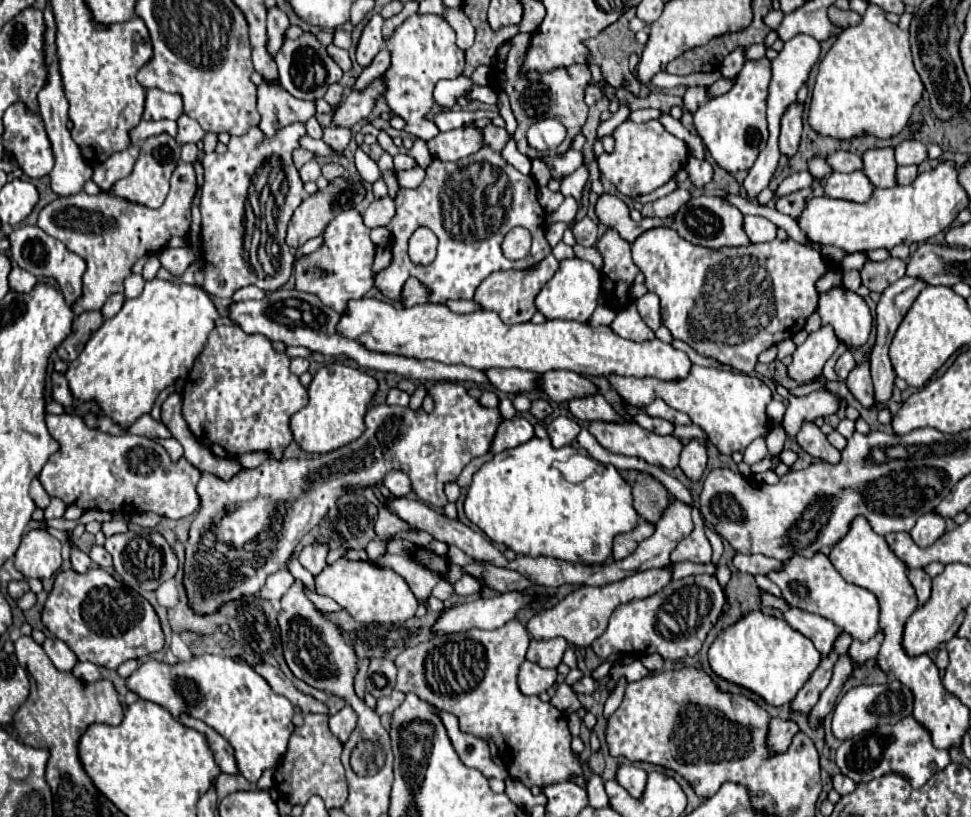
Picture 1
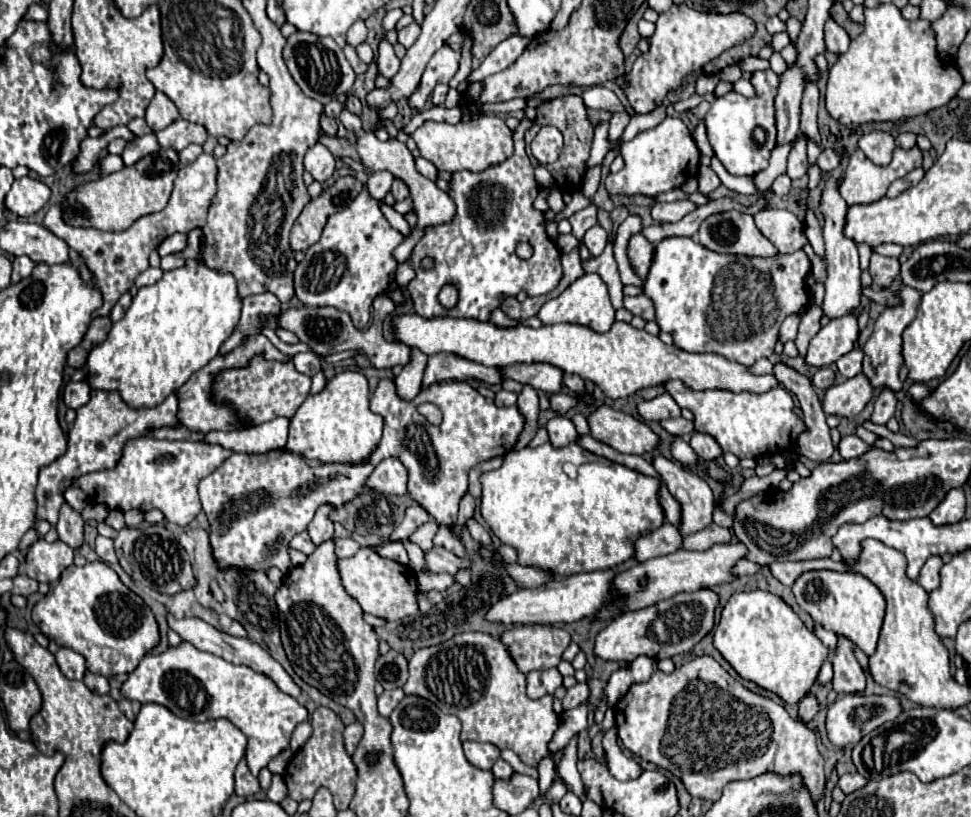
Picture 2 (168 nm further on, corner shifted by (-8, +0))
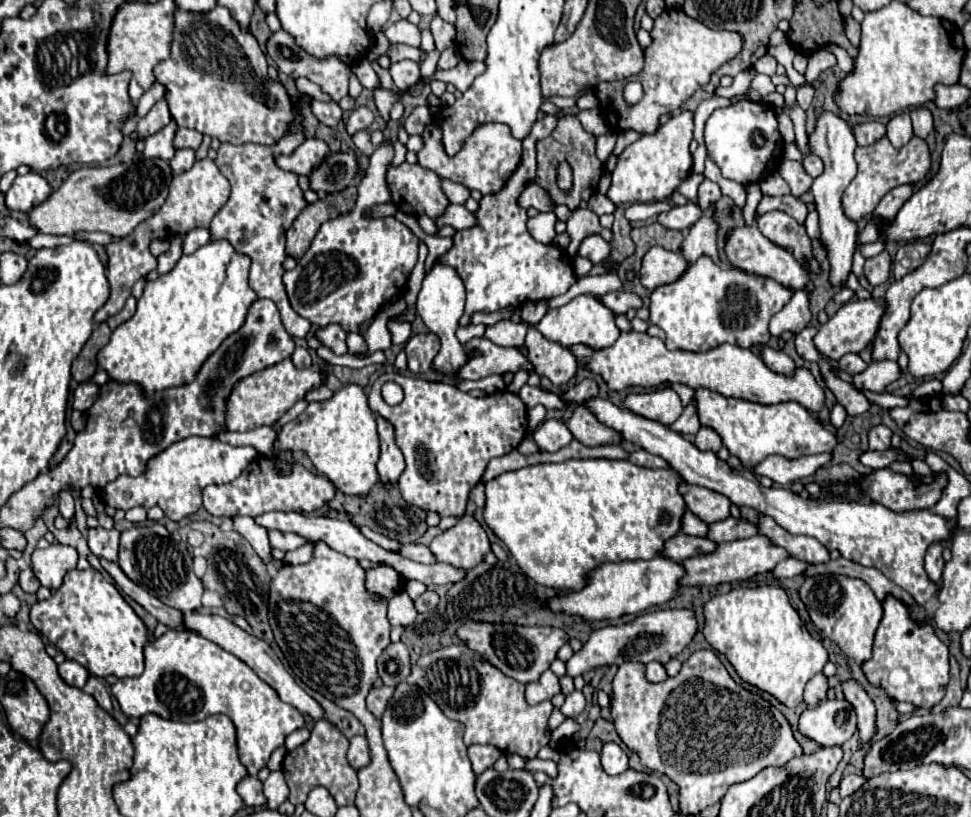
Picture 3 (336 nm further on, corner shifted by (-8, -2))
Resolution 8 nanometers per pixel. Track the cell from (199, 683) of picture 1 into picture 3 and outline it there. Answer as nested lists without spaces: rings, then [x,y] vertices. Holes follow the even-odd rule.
[[[168,629],[144,647],[144,657],[146,669],[140,677],[118,679],[110,687],[122,713],[136,719],[154,713],[168,721],[202,721],[208,715],[224,713],[236,727],[238,755],[250,775],[268,763],[270,753],[284,745],[286,735],[304,727],[302,713],[286,705],[244,661],[196,633]]]

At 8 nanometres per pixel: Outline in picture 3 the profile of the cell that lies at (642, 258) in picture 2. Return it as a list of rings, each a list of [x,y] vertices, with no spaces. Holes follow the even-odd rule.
[[[652,247],[644,259],[640,269],[640,281],[646,289],[654,291],[662,285],[674,283],[686,271],[688,261],[678,253],[672,253],[664,247]]]

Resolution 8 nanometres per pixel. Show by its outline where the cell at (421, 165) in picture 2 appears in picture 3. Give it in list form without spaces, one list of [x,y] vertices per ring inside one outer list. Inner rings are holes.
[[[442,179],[442,189],[444,189],[446,197],[450,199],[450,203],[464,205],[464,203],[466,203],[466,199],[470,197],[470,189],[466,189],[466,187],[464,187],[464,185],[460,185],[460,183],[448,181],[448,179]]]

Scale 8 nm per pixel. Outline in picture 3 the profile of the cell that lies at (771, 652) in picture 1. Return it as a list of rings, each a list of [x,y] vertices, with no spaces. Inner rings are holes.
[[[762,585],[762,587],[752,587],[752,589],[740,587],[740,589],[728,591],[724,595],[712,597],[704,605],[702,633],[704,633],[706,643],[712,649],[716,649],[718,653],[722,653],[732,663],[732,667],[736,669],[736,673],[740,675],[742,681],[770,693],[786,707],[796,707],[802,703],[802,691],[804,691],[806,681],[812,675],[816,675],[818,671],[822,671],[822,667],[828,661],[828,651],[824,649],[824,645],[820,641],[816,641],[808,633],[798,611],[790,605],[786,591],[782,587],[774,587],[774,585]]]

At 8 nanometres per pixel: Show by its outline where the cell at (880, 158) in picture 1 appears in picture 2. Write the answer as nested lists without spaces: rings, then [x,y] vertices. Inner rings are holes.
[[[872,131],[872,133],[860,137],[858,147],[866,153],[866,157],[872,163],[876,163],[880,167],[886,167],[886,163],[890,163],[890,159],[892,159],[896,143],[894,143],[894,137],[890,133]]]

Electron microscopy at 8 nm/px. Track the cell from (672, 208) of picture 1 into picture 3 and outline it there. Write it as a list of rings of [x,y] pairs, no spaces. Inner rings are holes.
[[[688,203],[682,207],[672,207],[668,213],[658,215],[658,223],[666,229],[688,231],[702,217],[702,209],[696,203]]]

